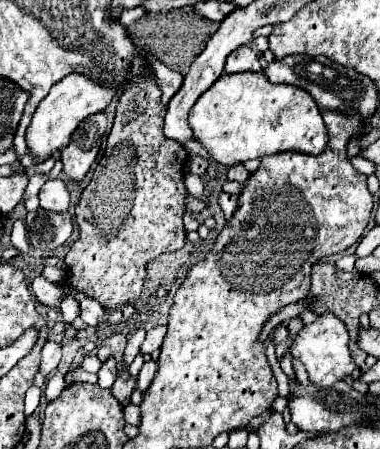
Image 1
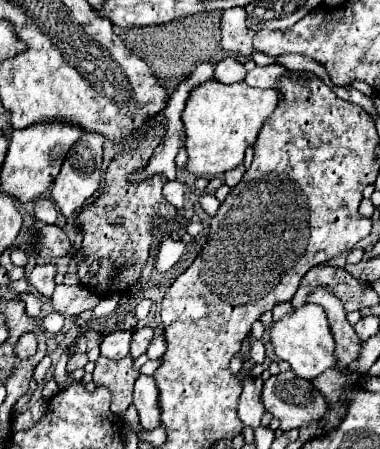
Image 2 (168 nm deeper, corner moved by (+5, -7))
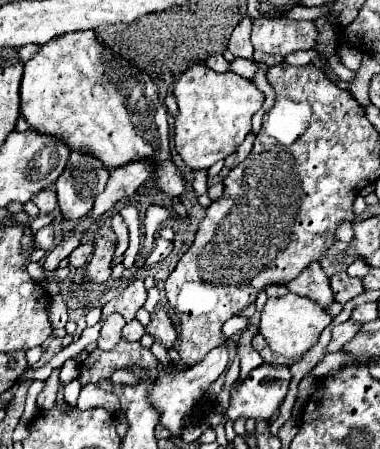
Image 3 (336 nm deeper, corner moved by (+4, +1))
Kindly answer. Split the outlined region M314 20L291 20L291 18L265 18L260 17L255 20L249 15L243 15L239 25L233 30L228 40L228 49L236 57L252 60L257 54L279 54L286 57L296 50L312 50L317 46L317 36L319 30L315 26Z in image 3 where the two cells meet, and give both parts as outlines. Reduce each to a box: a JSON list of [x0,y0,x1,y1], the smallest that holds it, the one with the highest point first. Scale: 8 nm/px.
[[228,15,257,60],[250,18,319,57]]

